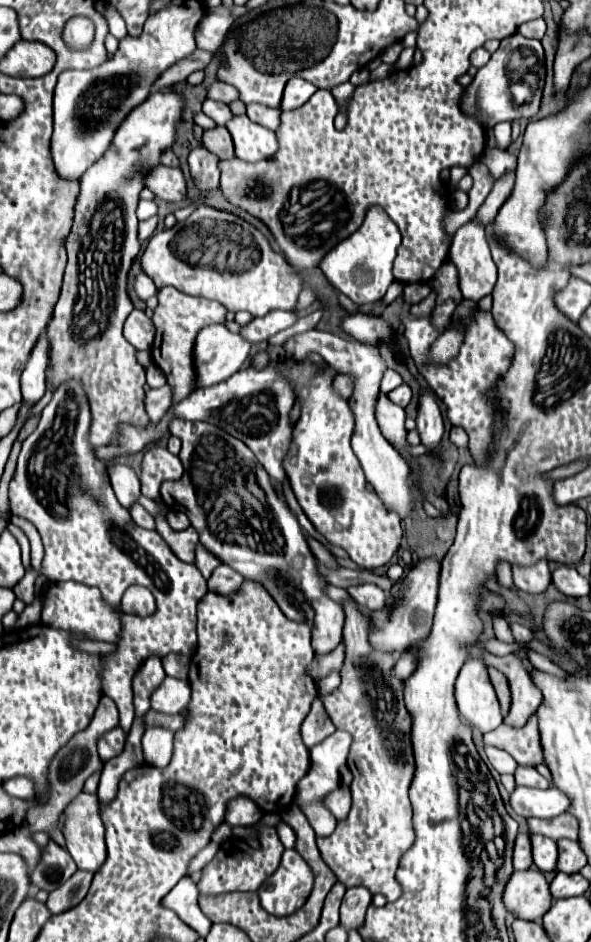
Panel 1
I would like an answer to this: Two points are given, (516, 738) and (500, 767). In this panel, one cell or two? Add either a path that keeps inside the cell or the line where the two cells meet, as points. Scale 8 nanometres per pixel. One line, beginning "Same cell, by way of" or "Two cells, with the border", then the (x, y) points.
Two cells, with the border (485, 746), (493, 746), (502, 749), (507, 753), (510, 753), (511, 757), (514, 757), (517, 760), (518, 766)

